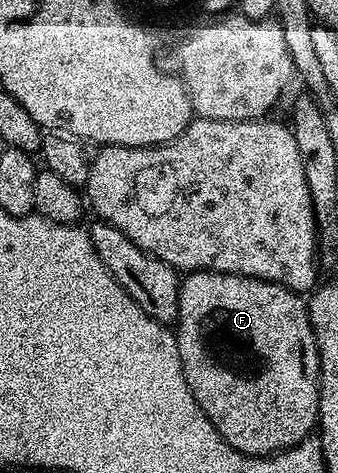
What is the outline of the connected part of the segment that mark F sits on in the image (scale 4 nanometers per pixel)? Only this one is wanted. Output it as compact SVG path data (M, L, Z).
M192 271L184 274L179 284L179 317L174 324L173 334L185 381L197 405L201 405L205 417L213 421L217 433L221 433L221 437L230 447L237 449L242 455L275 455L278 451L288 451L290 447L296 447L316 430L319 422L319 350L314 329L311 327L308 304L302 294L296 294L279 283L257 277L215 271Z

